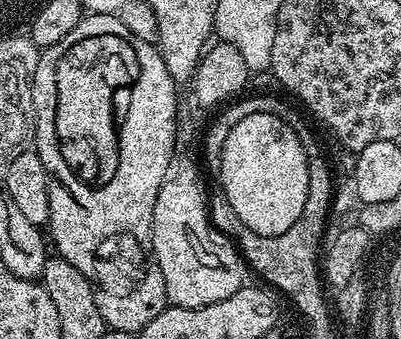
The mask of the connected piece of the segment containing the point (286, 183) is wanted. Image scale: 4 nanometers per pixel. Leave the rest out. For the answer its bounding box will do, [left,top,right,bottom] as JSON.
[216,112,308,237]

